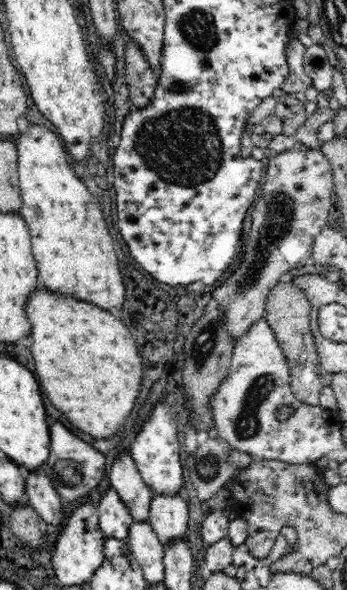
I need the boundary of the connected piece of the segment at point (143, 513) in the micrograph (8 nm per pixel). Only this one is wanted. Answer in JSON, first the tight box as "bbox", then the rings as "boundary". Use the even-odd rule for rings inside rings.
{"bbox":[108,453,153,520],"boundary":[[[121,453],[113,461],[108,474],[110,485],[119,492],[119,497],[129,509],[134,520],[147,520],[153,493],[141,477],[131,455]]]}

